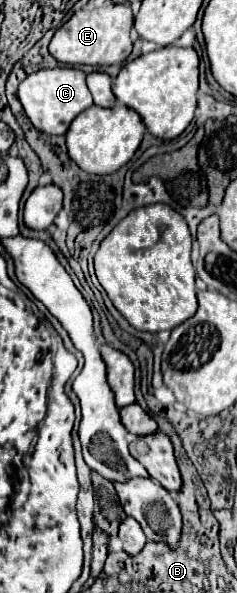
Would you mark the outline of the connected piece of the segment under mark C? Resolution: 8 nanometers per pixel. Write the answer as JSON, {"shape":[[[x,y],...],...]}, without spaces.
{"shape":[[[59,67],[59,69],[41,69],[31,73],[19,85],[19,101],[25,109],[25,115],[35,125],[35,129],[47,135],[65,135],[71,121],[85,109],[93,105],[91,93],[87,91],[87,75],[73,67]]]}

